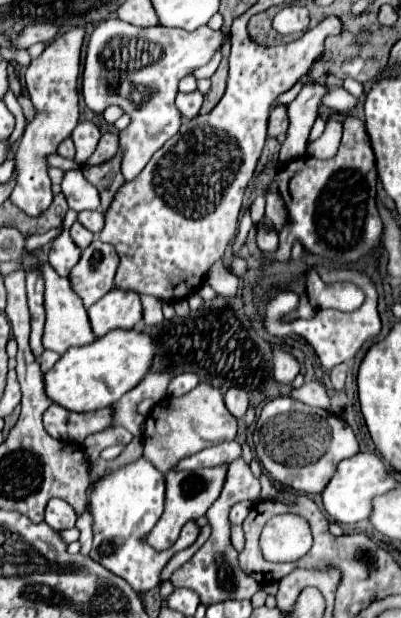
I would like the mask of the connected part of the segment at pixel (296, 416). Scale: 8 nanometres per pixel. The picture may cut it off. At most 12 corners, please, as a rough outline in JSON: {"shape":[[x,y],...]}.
{"shape":[[286,395],[262,409],[268,475],[322,493],[360,447],[342,417]]}

